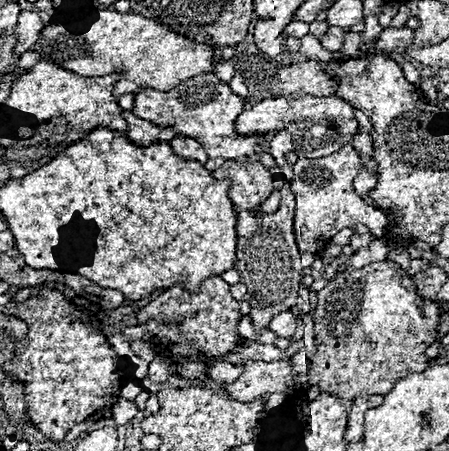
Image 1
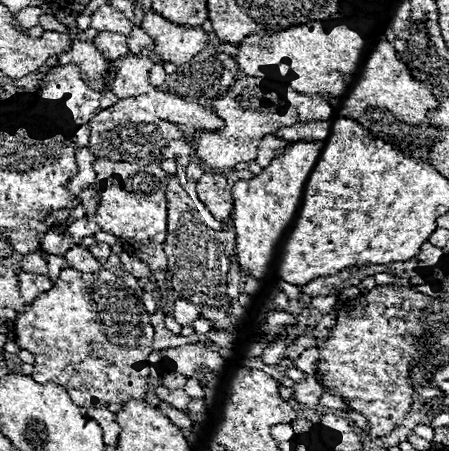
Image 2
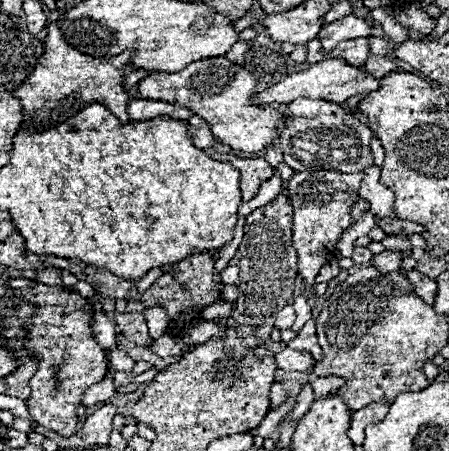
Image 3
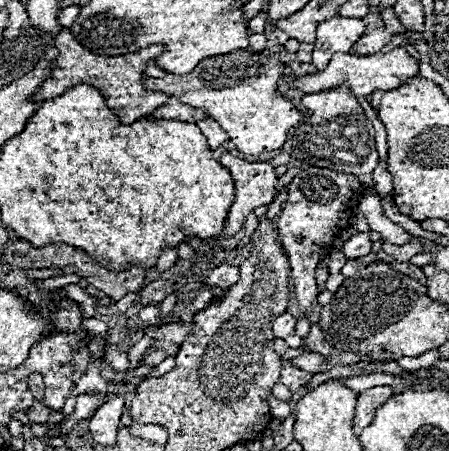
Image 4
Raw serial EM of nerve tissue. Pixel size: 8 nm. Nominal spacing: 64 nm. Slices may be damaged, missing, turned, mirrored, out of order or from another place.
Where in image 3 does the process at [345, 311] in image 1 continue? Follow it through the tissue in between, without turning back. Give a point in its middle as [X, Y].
[375, 333]

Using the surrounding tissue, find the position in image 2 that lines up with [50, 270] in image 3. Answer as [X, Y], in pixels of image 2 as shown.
[386, 276]

